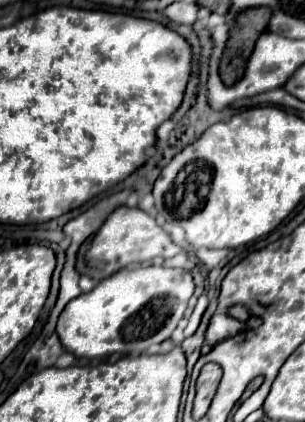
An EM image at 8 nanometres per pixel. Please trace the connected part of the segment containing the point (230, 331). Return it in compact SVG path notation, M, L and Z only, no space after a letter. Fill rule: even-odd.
M214 313L208 325L208 331L206 331L206 343L220 343L228 337L234 337L246 328L246 322L238 321L230 317L228 313Z

